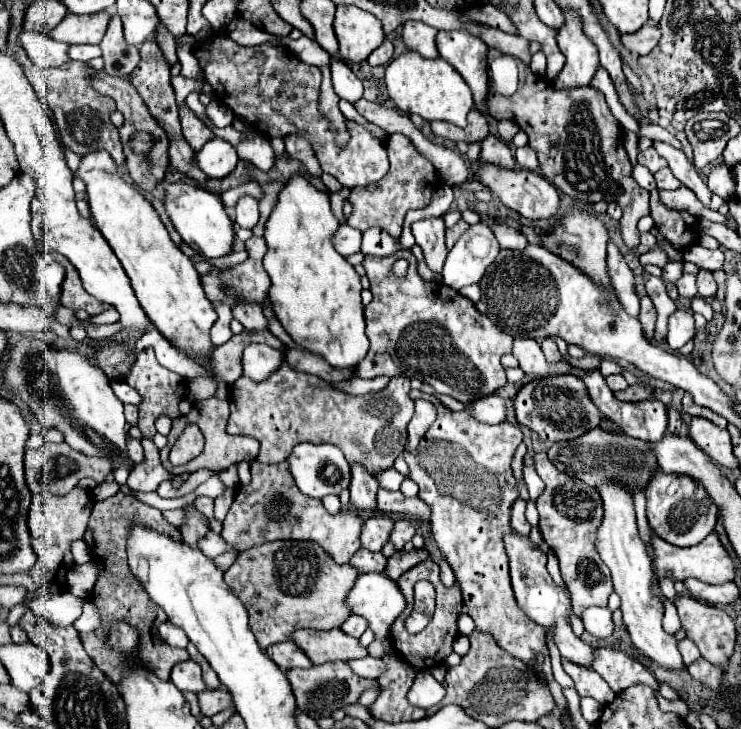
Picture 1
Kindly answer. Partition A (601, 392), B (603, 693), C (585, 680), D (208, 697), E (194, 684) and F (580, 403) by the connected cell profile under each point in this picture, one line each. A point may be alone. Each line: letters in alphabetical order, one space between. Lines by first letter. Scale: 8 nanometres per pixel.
A
B C
D
E
F

